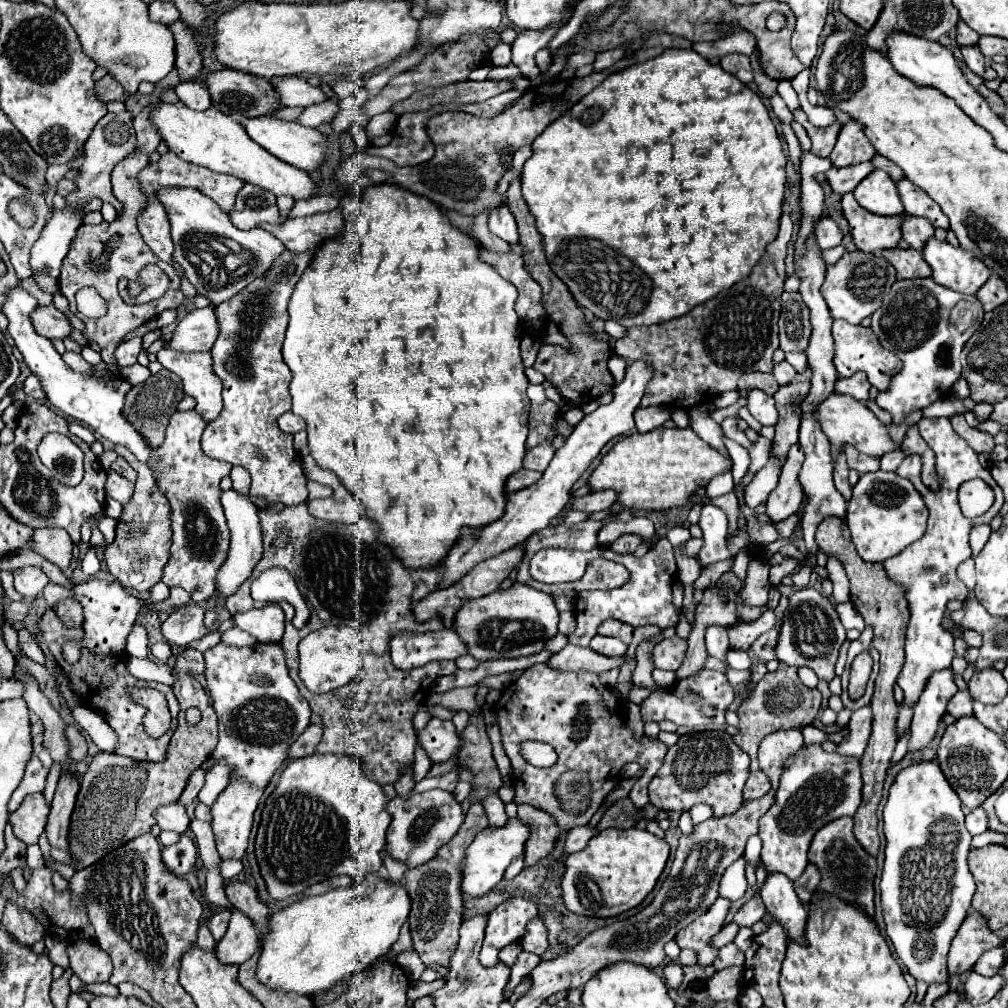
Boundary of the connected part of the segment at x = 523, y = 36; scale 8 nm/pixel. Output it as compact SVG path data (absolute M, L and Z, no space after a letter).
M550 26L550 30L544 32L522 30L512 42L512 62L520 68L522 74L526 74L526 78L530 78L530 74L536 76L536 72L532 72L534 68L538 68L534 62L534 54L548 44L548 40L556 34L556 30L558 26Z

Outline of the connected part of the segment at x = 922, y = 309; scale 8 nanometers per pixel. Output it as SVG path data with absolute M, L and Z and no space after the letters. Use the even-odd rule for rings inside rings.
M932 278L894 282L882 300L882 306L872 314L872 330L880 344L902 360L902 372L894 376L890 388L876 398L876 404L892 414L894 424L900 424L908 412L922 410L952 392L952 386L962 376L960 352L968 338L980 328L982 320L984 310L976 296L942 288ZM964 302L972 306L972 320L970 316L960 314Z

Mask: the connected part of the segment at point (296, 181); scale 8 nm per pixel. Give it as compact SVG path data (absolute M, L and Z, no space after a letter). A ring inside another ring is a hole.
M160 104L152 112L152 124L166 140L168 150L174 150L182 160L190 164L198 164L212 172L240 178L242 182L256 184L276 196L292 196L294 200L308 200L318 192L316 182L306 172L276 160L270 152L266 152L252 138L248 138L246 130L238 122L234 122L230 116L216 108L196 112L184 104Z

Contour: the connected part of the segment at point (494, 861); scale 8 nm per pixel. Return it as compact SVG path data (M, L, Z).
M520 818L508 820L508 824L504 828L488 826L486 830L478 832L474 842L466 850L466 858L460 864L460 872L462 872L460 890L462 890L462 894L470 896L470 898L480 898L488 890L492 890L502 880L504 870L510 866L510 862L516 856L524 854L524 844L526 844L528 838L530 838L530 828L526 824L522 824Z

